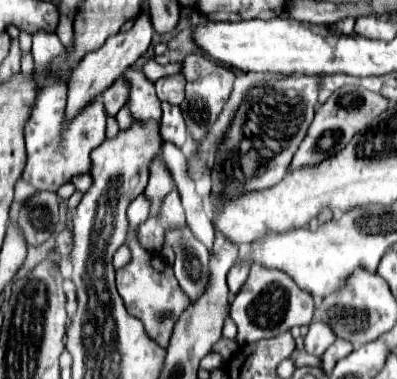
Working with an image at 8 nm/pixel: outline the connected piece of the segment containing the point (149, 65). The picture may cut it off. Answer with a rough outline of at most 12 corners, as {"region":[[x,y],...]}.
{"region":[[154,60],[142,72],[150,82],[180,72],[180,64],[160,66]]}

